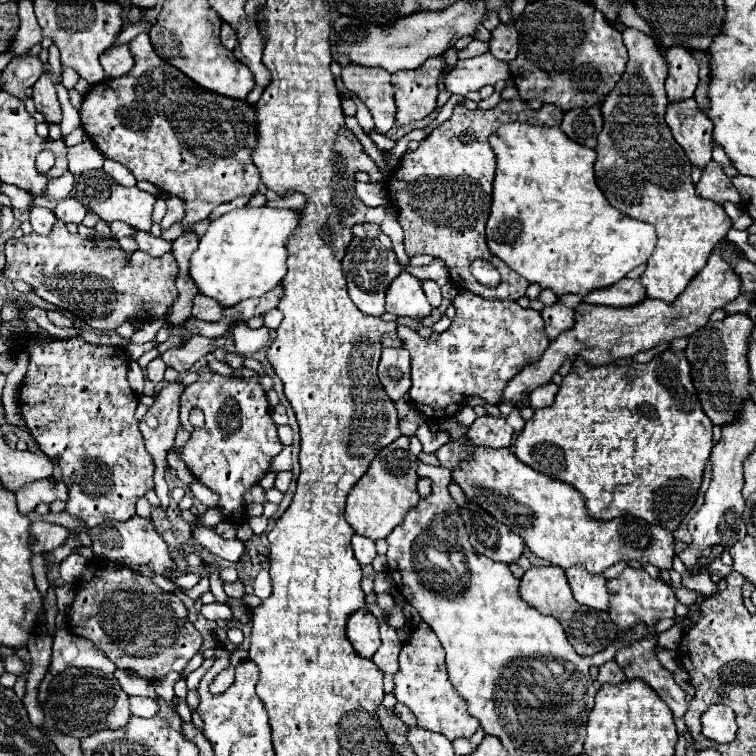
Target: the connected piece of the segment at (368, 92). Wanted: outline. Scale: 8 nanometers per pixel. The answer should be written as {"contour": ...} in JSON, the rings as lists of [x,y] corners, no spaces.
{"contour":[[[347,63],[343,67],[343,83],[347,89],[355,91],[365,107],[371,111],[375,121],[375,131],[385,135],[395,123],[395,99],[393,99],[393,85],[391,75],[383,69],[375,67],[361,67]]]}

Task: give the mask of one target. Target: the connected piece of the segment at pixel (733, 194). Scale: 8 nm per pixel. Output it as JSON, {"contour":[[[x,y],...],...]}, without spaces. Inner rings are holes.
{"contour":[[[711,161],[705,171],[701,181],[697,183],[697,195],[703,199],[711,199],[717,203],[741,203],[741,195],[735,191],[731,179],[723,173],[719,163]]]}

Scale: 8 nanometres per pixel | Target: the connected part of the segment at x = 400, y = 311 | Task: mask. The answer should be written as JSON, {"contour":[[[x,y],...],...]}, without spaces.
{"contour":[[[403,271],[387,289],[385,309],[393,315],[407,315],[413,319],[423,319],[431,313],[431,305],[423,295],[421,281]]]}

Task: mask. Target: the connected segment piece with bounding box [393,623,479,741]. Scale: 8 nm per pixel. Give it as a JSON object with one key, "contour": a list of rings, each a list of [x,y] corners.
{"contour":[[[421,623],[411,633],[411,639],[401,649],[399,665],[401,669],[395,675],[393,695],[397,697],[399,703],[407,705],[413,711],[421,729],[441,733],[449,741],[455,741],[459,737],[469,739],[477,731],[479,721],[469,713],[465,699],[461,699],[461,695],[451,685],[445,667],[445,651],[437,635],[431,631],[431,627],[427,627],[427,623]]]}

